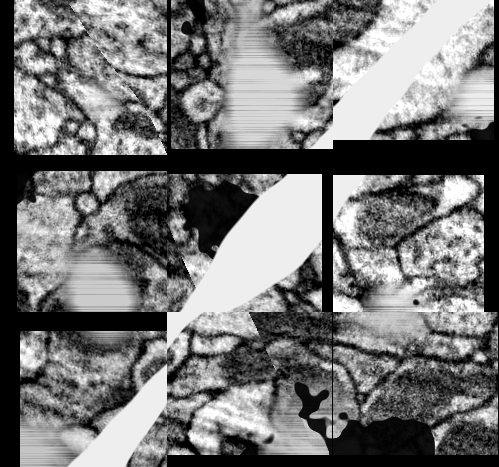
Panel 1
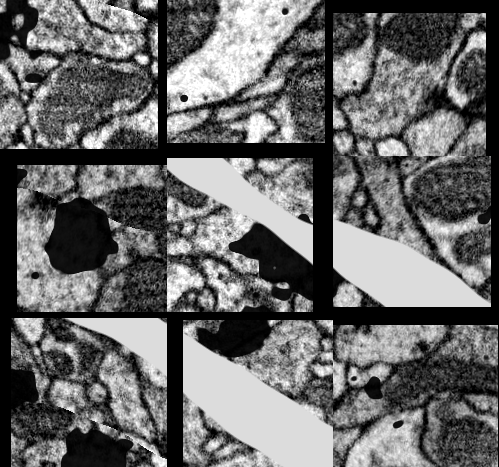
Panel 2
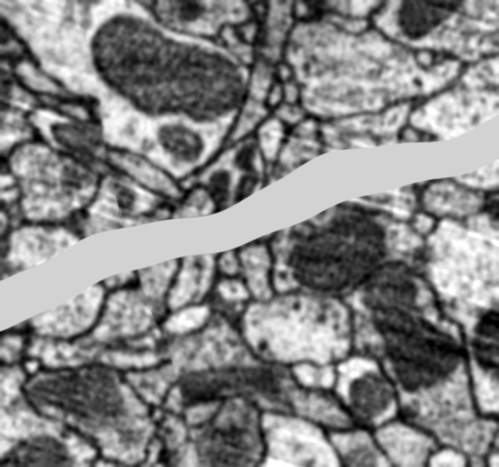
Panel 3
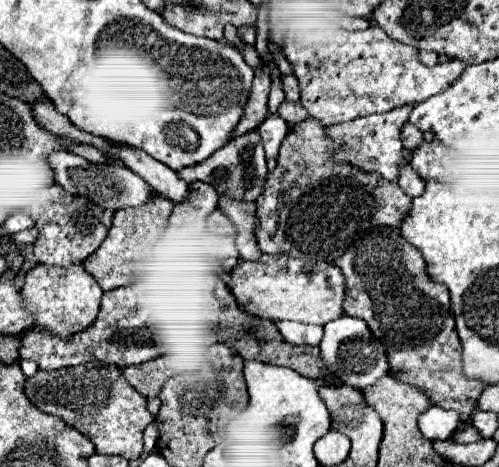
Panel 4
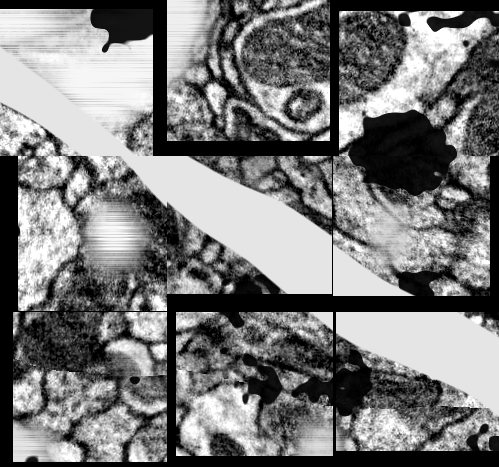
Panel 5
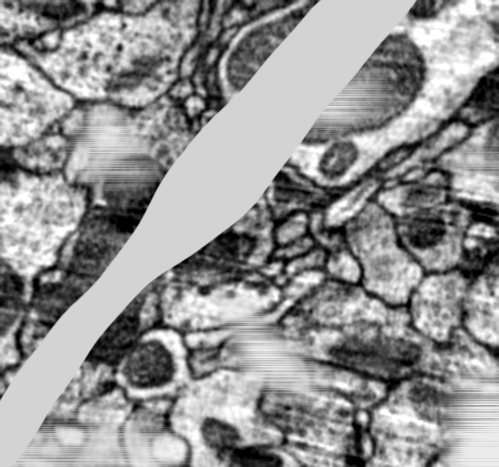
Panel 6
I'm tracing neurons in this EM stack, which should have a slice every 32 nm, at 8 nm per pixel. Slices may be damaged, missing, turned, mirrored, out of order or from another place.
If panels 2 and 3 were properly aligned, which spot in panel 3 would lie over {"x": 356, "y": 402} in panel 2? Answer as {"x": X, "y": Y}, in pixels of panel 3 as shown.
{"x": 328, "y": 404}

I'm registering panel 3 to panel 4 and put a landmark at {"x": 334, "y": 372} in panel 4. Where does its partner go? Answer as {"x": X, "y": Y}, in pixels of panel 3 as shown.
{"x": 348, "y": 416}

